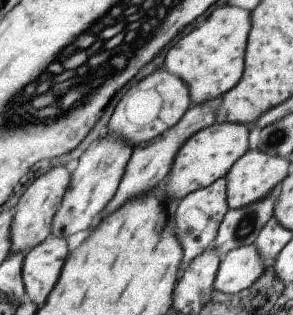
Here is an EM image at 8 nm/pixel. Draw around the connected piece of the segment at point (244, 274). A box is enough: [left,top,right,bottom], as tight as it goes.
[213,244,263,295]

